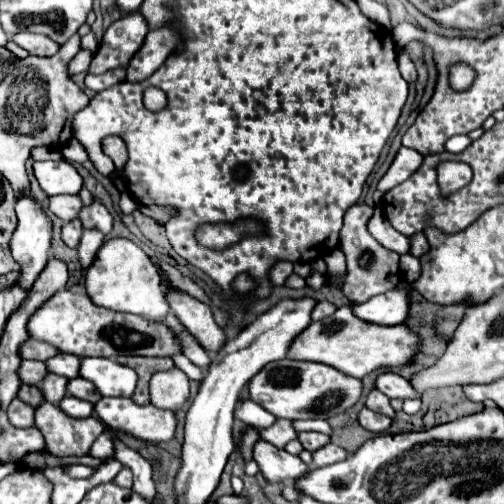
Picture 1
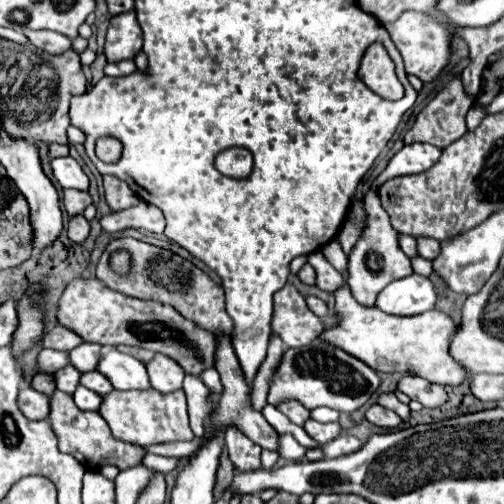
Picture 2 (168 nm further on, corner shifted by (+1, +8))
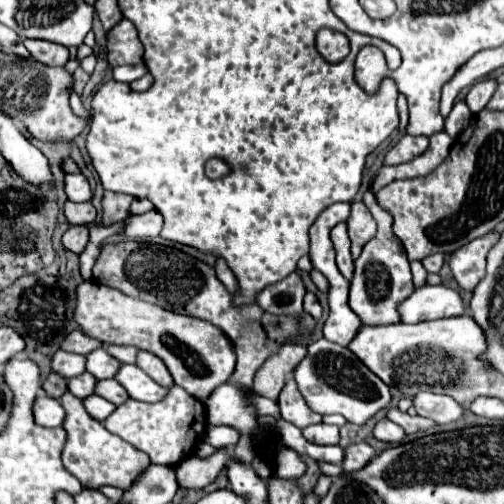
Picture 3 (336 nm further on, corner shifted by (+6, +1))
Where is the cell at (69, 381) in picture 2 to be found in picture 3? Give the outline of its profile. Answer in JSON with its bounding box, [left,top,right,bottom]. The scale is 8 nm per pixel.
[68,373,98,399]

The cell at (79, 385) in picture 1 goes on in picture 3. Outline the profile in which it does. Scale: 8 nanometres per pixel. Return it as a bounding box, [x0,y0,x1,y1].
[96,379,130,405]

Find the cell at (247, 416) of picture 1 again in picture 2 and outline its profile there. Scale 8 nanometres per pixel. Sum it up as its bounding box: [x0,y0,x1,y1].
[261,404,319,448]

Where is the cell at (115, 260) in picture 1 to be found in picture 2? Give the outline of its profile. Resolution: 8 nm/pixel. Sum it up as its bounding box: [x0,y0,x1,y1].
[109,250,131,276]

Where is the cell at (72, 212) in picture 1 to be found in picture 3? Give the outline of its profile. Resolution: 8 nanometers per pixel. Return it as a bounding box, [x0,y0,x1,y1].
[64,201,96,225]

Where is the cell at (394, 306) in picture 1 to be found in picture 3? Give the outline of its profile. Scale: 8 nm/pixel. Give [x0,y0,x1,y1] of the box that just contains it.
[398,285,468,323]

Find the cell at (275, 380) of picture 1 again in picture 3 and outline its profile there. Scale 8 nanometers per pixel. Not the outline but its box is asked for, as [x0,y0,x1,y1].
[294,337,392,425]

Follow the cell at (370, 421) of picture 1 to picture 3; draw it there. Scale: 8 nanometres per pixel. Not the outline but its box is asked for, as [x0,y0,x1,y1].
[374,419,406,445]

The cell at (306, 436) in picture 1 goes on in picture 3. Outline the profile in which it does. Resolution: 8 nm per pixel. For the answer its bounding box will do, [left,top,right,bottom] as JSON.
[302,423,340,445]

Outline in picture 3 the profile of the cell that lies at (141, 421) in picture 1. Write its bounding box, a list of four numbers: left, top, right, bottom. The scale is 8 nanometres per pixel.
[104,385,206,467]

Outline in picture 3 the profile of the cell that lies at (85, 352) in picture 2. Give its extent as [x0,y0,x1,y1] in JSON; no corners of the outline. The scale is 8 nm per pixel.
[86,349,122,379]

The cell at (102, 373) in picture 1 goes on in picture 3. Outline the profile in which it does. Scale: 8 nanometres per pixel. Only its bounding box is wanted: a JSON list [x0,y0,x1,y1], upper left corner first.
[116,365,170,403]

